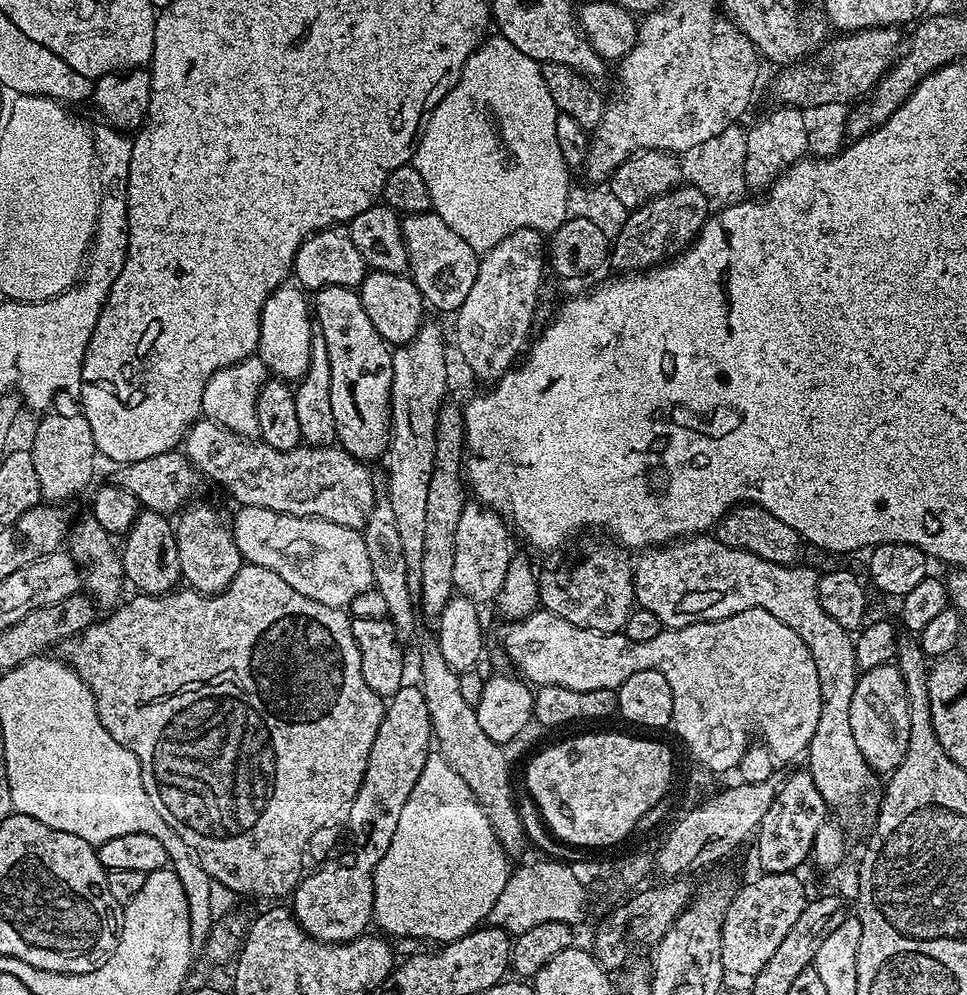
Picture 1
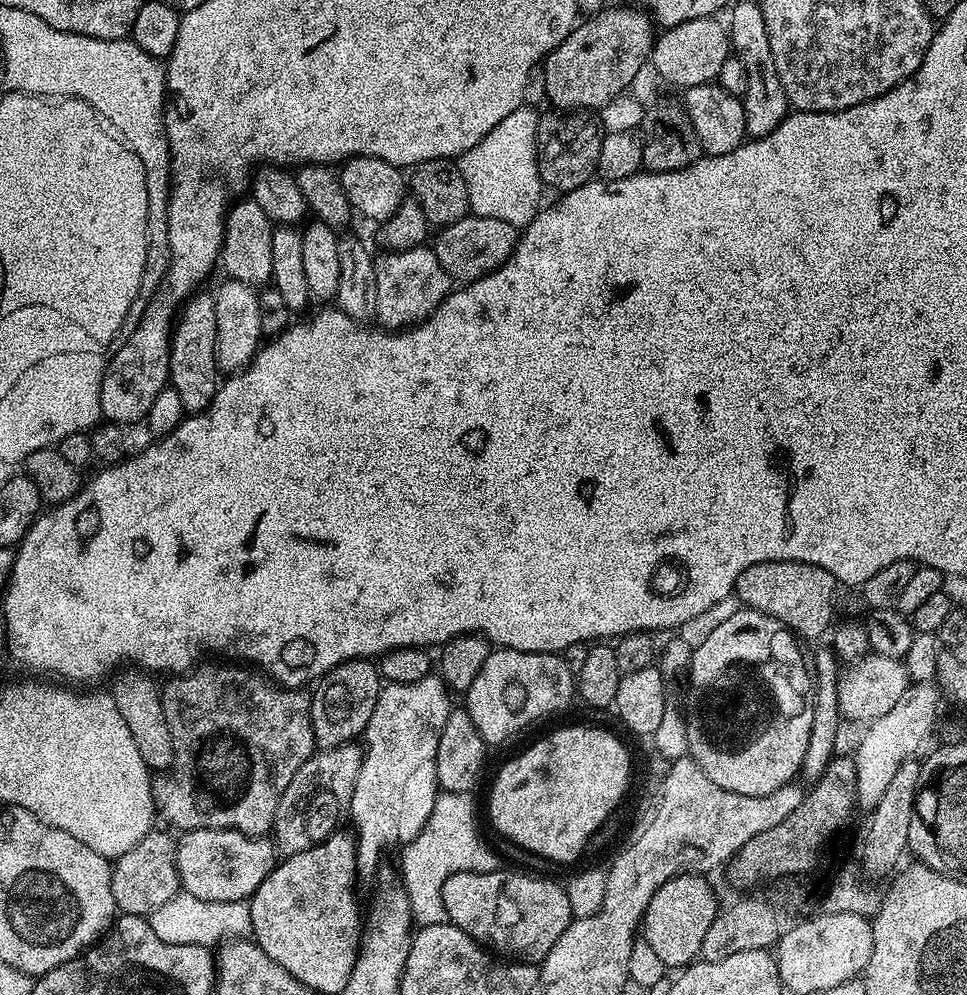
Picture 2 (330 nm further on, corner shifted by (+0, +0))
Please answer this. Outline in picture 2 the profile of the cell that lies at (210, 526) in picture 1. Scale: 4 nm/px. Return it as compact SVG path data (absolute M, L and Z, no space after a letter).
M197 290L184 301L172 330L170 344L170 386L178 392L185 413L206 410L218 387L216 343L218 342L218 314L214 310L215 295L211 291Z

